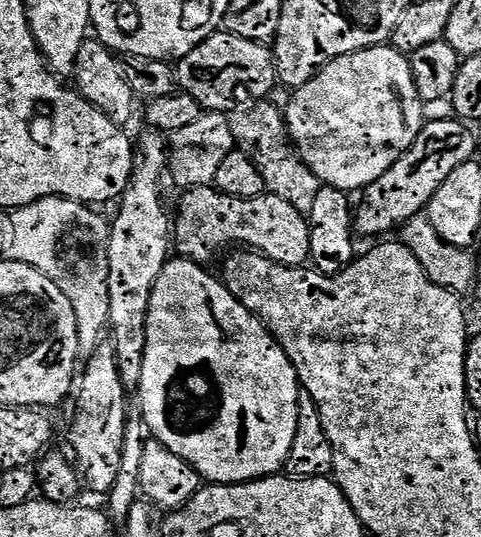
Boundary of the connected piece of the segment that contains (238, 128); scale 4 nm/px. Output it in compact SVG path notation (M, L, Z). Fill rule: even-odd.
M270 100L259 101L251 110L235 113L230 118L237 149L244 151L260 168L269 193L288 200L292 208L309 212L320 189L319 180L311 172L309 164L296 156L296 147L288 133L283 111L277 110L272 103Z

